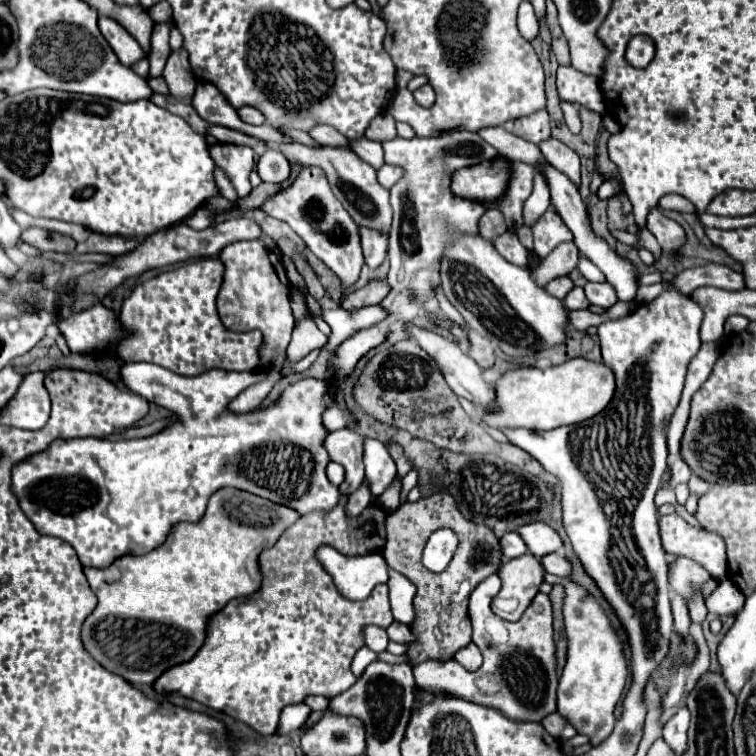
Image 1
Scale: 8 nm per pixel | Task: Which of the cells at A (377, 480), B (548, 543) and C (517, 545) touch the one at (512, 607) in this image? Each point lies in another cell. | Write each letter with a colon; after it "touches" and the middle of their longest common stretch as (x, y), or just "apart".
A: apart
B: touches (533, 555)
C: touches (515, 557)

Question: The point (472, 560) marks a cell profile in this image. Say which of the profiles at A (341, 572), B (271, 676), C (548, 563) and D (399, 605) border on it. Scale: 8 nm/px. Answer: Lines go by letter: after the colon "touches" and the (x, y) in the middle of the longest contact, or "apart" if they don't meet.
A: touches (384, 559)
B: touches (385, 533)
C: apart
D: touches (408, 584)

